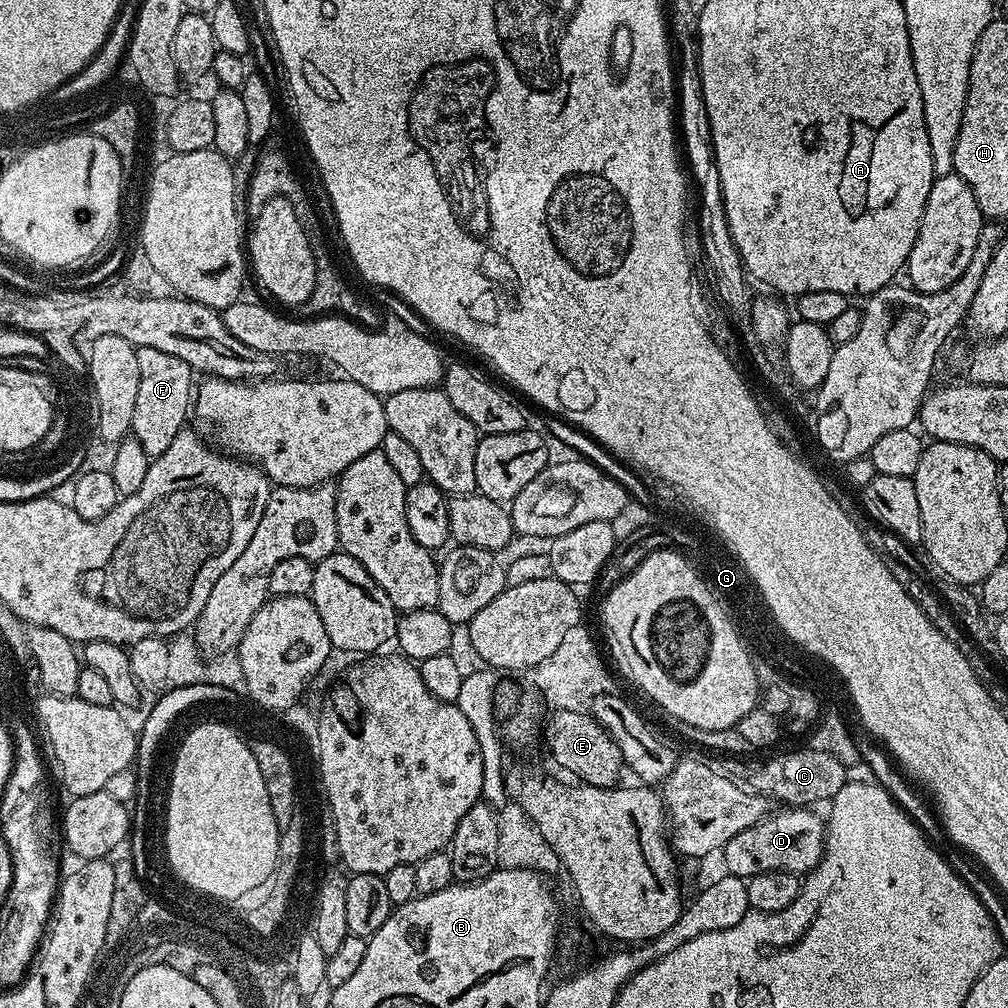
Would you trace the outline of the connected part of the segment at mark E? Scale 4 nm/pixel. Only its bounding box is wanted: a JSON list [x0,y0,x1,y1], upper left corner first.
[542,710,626,788]

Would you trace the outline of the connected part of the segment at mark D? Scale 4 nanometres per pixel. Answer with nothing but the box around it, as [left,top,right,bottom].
[722,806,826,876]

